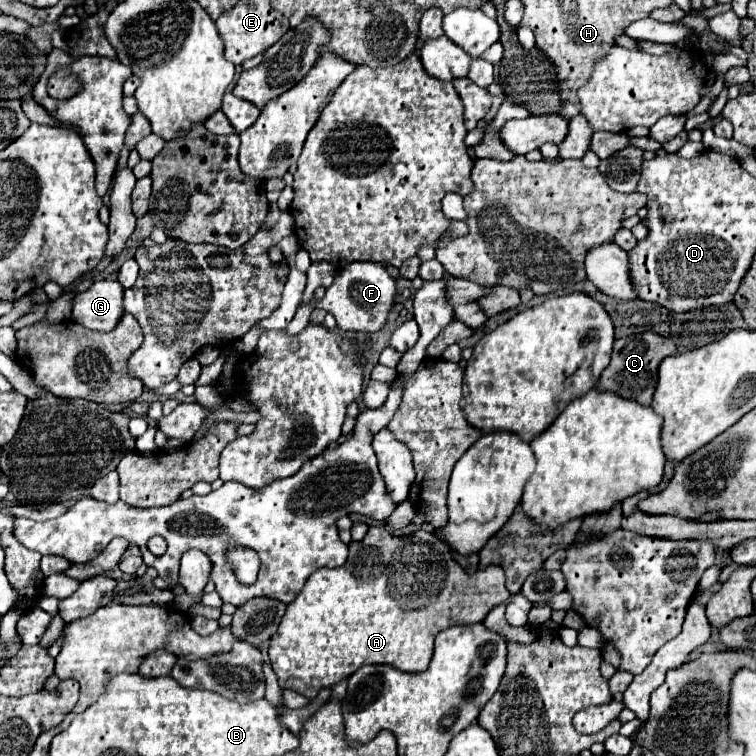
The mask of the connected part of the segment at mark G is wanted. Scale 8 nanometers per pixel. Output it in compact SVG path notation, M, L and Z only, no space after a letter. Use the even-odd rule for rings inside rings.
M115 280L93 282L73 298L73 320L91 330L113 330L123 310L123 286Z

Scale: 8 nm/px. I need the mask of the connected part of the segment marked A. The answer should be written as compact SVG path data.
M371 528L365 538L361 542L351 542L349 544L349 558L343 566L339 568L321 568L321 570L315 570L309 580L305 582L303 590L297 594L297 598L287 604L287 612L277 628L277 632L271 636L271 646L269 646L269 660L271 660L271 666L277 674L277 680L279 680L279 686L281 688L291 688L299 694L303 694L305 698L315 698L317 692L321 688L329 688L333 684L337 684L339 680L351 676L353 672L357 672L361 666L365 664L389 664L389 666L395 666L399 670L405 670L405 672L421 672L429 666L429 660L433 656L433 638L453 626L453 624L475 624L475 622L483 622L483 618L489 614L491 608L499 606L501 602L505 602L509 598L509 590L505 588L505 572L501 570L501 566L487 566L475 574L467 574L451 556L447 544L443 540L439 540L433 532L425 532L425 530L415 530L413 534L409 536L393 536L389 530L385 528Z

